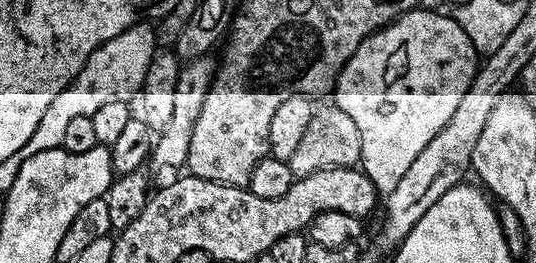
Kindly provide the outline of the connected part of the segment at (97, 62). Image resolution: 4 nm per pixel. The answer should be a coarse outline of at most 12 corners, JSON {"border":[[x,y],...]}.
{"border":[[146,21],[100,44],[48,105],[26,151],[141,91],[155,54]]}

